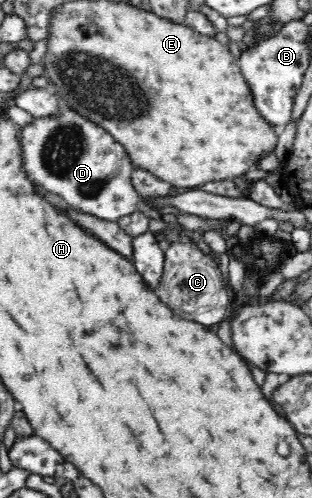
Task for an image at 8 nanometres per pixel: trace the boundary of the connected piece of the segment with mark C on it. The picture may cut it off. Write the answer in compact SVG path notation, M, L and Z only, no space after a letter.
M181 234L179 238L177 238L176 242L173 242L169 244L168 248L164 250L164 268L163 268L163 274L160 280L160 285L158 286L156 293L157 296L167 305L169 308L172 308L172 311L177 314L180 318L183 318L184 320L189 320L191 322L195 322L201 325L204 325L205 327L209 327L211 325L217 325L220 324L223 321L223 318L227 316L227 308L229 308L231 301L231 296L229 296L229 290L227 290L227 285L225 285L225 280L223 280L223 272L221 272L221 268L219 268L219 264L215 262L214 258L212 256L209 256L205 254L206 252L203 251L199 245L195 244L193 242L193 238L189 238L187 235Z

